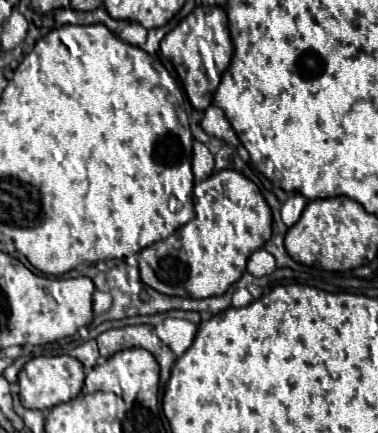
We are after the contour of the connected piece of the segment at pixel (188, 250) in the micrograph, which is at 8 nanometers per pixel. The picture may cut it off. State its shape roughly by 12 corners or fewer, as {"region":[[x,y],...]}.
{"region":[[231,169],[139,255],[165,295],[223,295],[271,239],[271,209]]}

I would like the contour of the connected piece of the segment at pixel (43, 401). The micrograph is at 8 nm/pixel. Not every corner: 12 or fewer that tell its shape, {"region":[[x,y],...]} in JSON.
{"region":[[69,355],[35,357],[19,373],[27,409],[51,409],[83,389]]}

